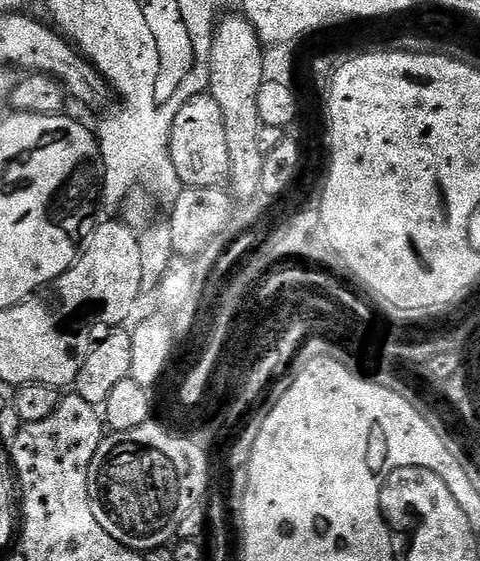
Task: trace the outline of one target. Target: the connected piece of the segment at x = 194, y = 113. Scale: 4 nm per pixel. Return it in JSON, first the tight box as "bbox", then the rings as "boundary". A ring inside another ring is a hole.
{"bbox":[169,93,231,189],"boundary":[[[210,93],[194,95],[188,103],[179,107],[179,112],[171,122],[169,146],[173,169],[184,188],[223,189],[228,186],[231,177],[228,138],[225,137],[221,109]]]}

